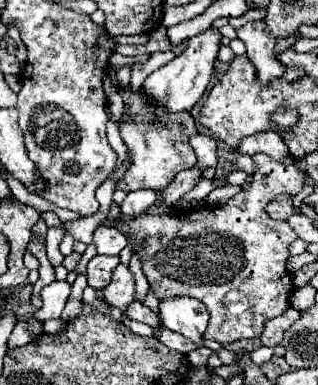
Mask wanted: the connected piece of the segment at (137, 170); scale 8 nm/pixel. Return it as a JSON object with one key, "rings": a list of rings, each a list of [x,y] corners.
{"rings":[[[131,85],[121,91],[123,99],[123,119],[117,123],[121,137],[131,153],[131,165],[125,175],[117,181],[117,189],[135,191],[135,189],[153,189],[165,187],[179,171],[191,169],[195,165],[195,153],[187,139],[195,135],[195,123],[189,111],[171,113],[151,97],[145,97],[141,91],[133,93]]]}

